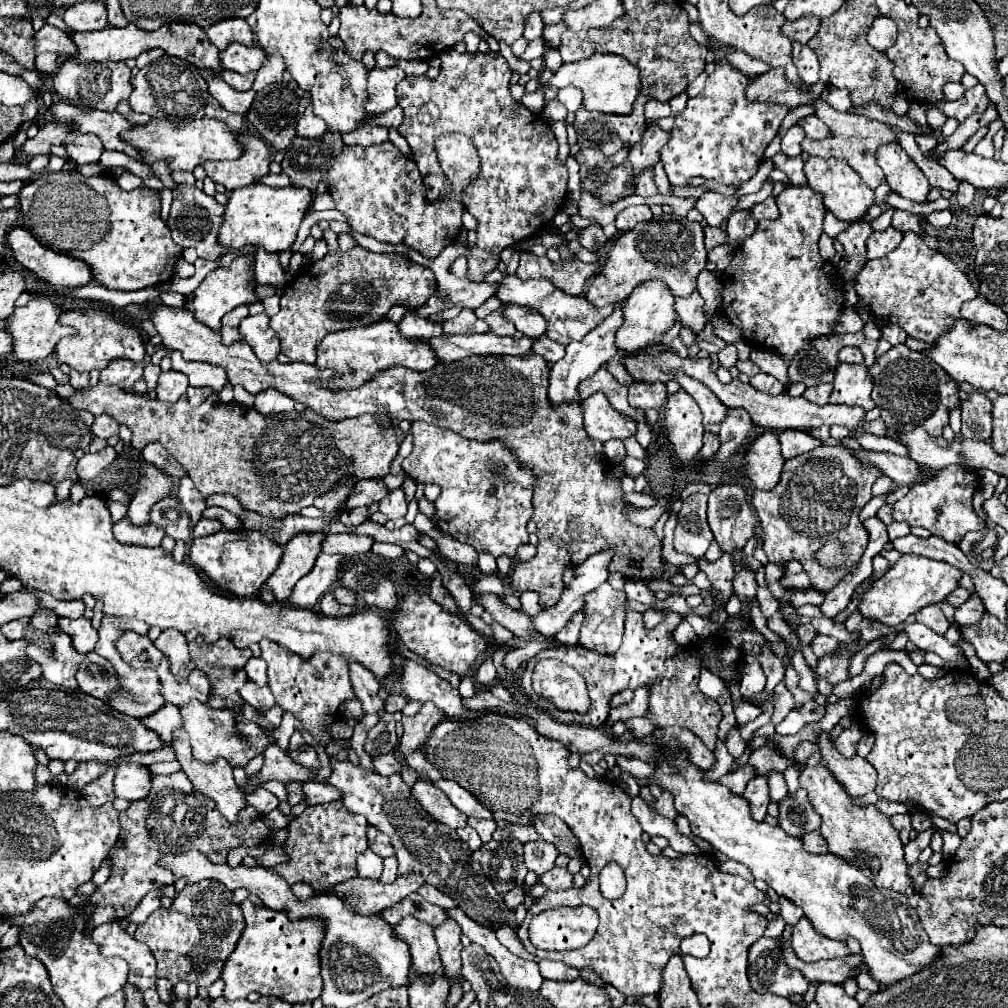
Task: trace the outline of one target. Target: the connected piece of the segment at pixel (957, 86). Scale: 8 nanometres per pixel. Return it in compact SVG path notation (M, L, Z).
M951 82L951 84L945 84L945 88L943 88L945 100L957 100L963 94L965 94L965 88L963 88L961 82Z

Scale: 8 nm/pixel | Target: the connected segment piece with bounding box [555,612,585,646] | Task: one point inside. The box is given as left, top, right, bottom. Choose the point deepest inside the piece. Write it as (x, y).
(569, 635)

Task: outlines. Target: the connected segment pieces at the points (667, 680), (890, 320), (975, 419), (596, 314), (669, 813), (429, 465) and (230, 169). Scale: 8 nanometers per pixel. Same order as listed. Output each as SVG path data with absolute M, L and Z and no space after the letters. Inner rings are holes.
M629 610L627 620L625 620L625 636L621 648L613 656L603 656L593 650L585 650L583 646L571 646L571 648L547 648L538 654L545 656L541 659L556 658L573 667L587 682L591 706L585 716L565 716L561 722L571 722L571 724L585 724L599 728L607 720L610 710L610 698L613 694L623 691L627 688L634 689L634 686L642 686L650 681L657 679L657 676L663 676L663 680L651 690L649 698L649 708L646 717L655 721L659 728L667 726L681 726L697 734L703 744L709 750L715 750L715 740L717 740L717 726L721 722L721 708L715 700L707 698L701 694L697 688L699 682L699 672L701 666L707 666L707 656L703 660L703 652L699 648L681 648L671 640L671 632L679 626L683 616L667 610L665 622L659 626L647 630L643 626L643 616L639 612Z
M905 232L901 244L885 258L867 260L857 274L855 290L859 306L869 310L879 324L899 324L907 336L931 342L945 332L959 318L963 302L973 300L977 290L971 288L965 274L953 264L953 260L937 250L931 250L915 232Z
M969 394L961 404L963 428L961 436L969 440L985 440L989 442L993 424L991 424L991 400L981 394Z
M509 276L509 278L501 280L501 286L497 290L497 298L503 304L511 302L511 304L527 306L527 308L541 312L541 316L547 320L545 334L563 346L567 346L571 340L581 340L585 334L589 334L593 328L597 328L615 308L613 304L597 308L597 306L589 304L583 296L569 296L569 294L557 290L549 280L521 280L517 276Z
M663 790L661 798L657 800L657 814L665 816L665 818L671 818L671 820L677 816L677 810L675 810L675 806L673 806L673 796L671 796L671 792Z
M413 422L411 424L411 434L413 434L413 450L411 454L403 460L403 470L407 476L415 482L423 484L437 484L441 488L441 496L435 502L437 508L437 528L451 534L455 540L465 542L473 546L477 552L489 552L495 558L501 554L507 554L515 558L515 550L519 544L529 542L527 536L527 522L531 520L533 514L533 474L529 468L523 468L513 452L501 444L501 440L465 440L463 436L457 436L449 428L439 428L427 422Z
M243 132L239 136L241 136L241 144L245 144L245 152L237 160L225 160L225 162L207 160L205 164L201 164L207 176L213 182L223 184L229 192L253 184L255 178L269 174L271 154L267 144L259 136L251 136Z

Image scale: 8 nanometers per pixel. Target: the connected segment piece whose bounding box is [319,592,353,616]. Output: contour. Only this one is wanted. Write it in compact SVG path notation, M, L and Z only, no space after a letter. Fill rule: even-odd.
M327 592L327 594L321 598L319 606L321 606L321 612L323 612L325 616L349 616L349 614L353 614L353 608L337 604L331 592Z

